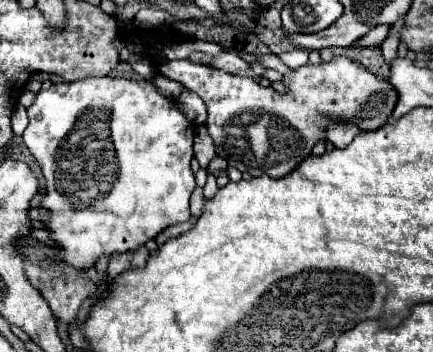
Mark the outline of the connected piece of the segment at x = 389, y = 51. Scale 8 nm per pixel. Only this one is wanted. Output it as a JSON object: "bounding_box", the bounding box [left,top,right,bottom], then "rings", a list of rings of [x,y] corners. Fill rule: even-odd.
{"bounding_box":[381,18,403,64],"rings":[[[401,18],[399,24],[395,24],[395,26],[391,28],[389,38],[381,44],[381,52],[383,52],[383,58],[385,58],[387,64],[391,64],[391,62],[395,60],[395,56],[397,56],[397,48],[399,48],[399,34],[397,34],[397,32],[399,32],[401,24],[403,24],[403,18]]]}

